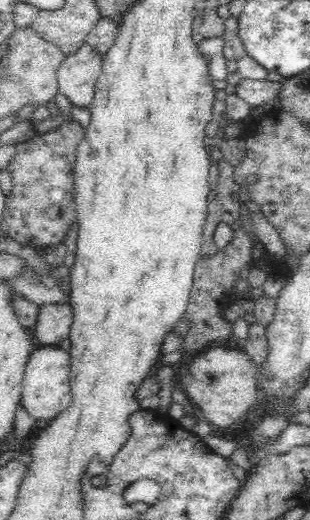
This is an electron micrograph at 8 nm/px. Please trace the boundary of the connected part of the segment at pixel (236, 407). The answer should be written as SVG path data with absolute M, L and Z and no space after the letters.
M223 347L210 349L193 358L187 367L189 374L181 379L181 387L191 405L197 405L209 423L229 427L255 403L257 367L245 352Z

